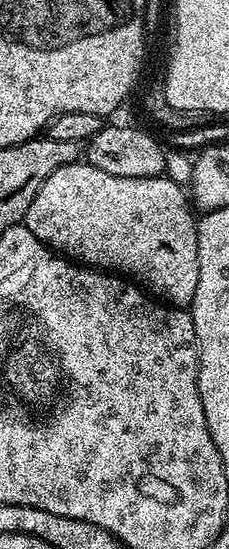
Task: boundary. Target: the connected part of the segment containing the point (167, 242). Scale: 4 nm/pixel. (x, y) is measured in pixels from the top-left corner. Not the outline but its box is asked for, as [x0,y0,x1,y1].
[25,160,199,308]

